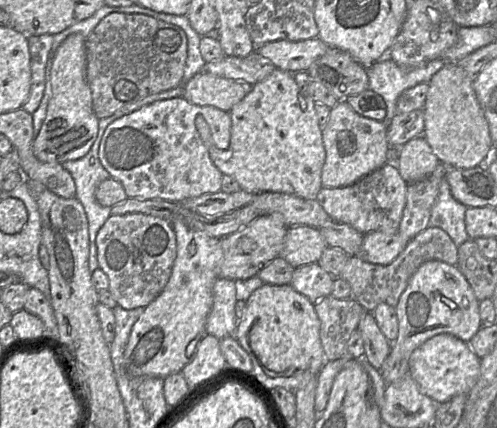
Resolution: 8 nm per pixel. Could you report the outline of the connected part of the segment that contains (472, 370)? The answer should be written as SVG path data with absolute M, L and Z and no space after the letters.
M443 333L428 339L416 348L409 358L409 373L420 391L437 403L444 403L459 394L467 394L478 380L481 368L479 358L468 343Z

